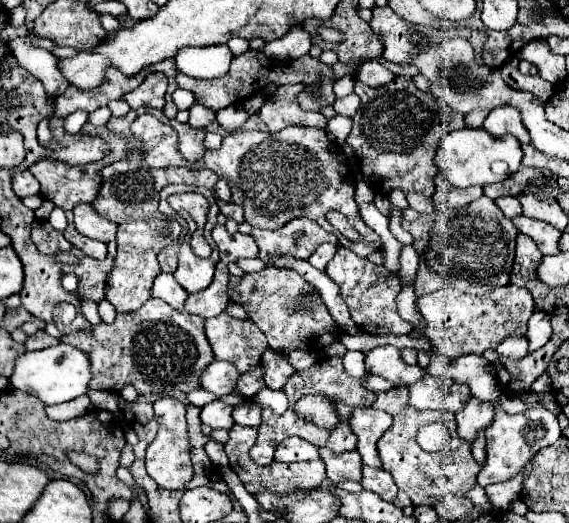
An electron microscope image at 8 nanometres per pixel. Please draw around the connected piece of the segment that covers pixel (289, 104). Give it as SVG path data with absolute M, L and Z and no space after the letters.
M302 84L278 86L276 92L270 98L266 98L258 116L268 126L270 132L280 132L282 128L286 128L290 124L316 126L316 128L326 126L326 118L320 112L310 112L310 110L300 108L300 104L296 100L296 94L302 88L304 88Z

